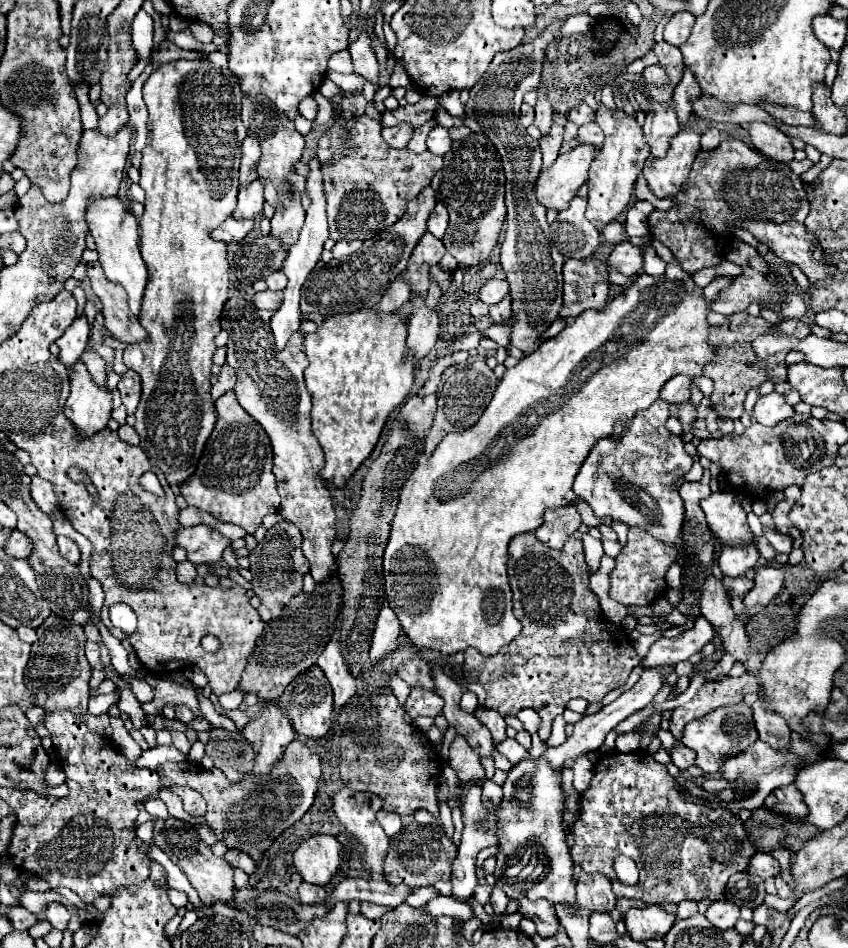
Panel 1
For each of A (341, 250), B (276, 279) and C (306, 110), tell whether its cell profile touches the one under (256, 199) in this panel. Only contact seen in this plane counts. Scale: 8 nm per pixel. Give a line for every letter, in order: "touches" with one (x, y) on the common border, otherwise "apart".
A: apart
B: apart
C: apart

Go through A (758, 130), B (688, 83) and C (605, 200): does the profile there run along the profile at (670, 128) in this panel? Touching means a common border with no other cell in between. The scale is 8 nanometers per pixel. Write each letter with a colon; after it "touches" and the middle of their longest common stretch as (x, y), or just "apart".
A: apart
B: touches (675, 114)
C: touches (646, 143)

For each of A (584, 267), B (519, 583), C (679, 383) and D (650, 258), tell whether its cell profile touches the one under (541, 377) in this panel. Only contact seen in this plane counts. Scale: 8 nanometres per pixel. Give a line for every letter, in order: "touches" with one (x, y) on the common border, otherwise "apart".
A: touches (590, 309)
B: touches (512, 601)
C: touches (669, 380)
D: touches (656, 275)

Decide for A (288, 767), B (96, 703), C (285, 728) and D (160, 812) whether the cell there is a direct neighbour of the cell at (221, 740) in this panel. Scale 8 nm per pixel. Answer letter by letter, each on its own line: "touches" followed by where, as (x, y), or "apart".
A: touches (234, 782)
B: apart
C: touches (253, 749)
D: apart

